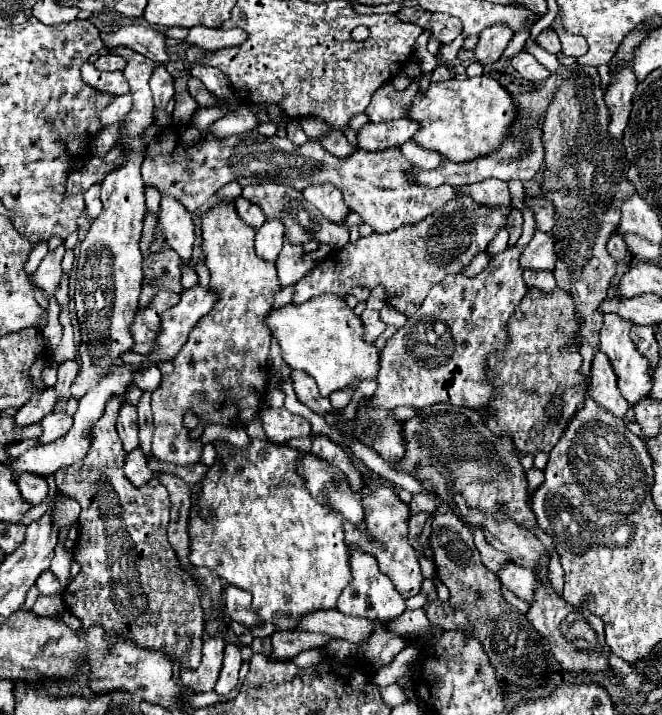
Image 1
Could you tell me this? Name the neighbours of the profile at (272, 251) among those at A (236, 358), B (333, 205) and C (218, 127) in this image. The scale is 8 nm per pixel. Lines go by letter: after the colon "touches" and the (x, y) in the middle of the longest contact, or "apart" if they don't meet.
A: touches (257, 254)
B: apart
C: apart

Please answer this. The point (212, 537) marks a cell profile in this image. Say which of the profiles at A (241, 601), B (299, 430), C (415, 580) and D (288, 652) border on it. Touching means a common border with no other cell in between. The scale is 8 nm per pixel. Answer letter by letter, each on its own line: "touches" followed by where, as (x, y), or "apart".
A: touches (251, 600)
B: touches (275, 442)
C: touches (344, 536)
D: touches (286, 628)

